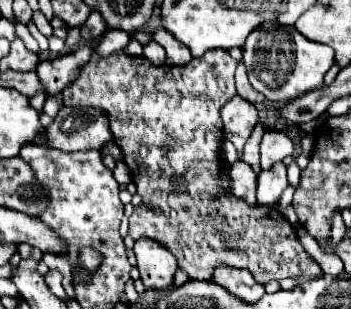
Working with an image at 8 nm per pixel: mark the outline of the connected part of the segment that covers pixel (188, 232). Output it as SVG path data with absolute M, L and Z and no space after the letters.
M225 49L207 51L207 55L181 67L155 67L145 57L129 57L123 51L115 51L105 59L93 53L89 63L81 69L79 77L69 87L65 87L63 97L65 105L69 107L97 107L107 113L113 141L121 147L123 161L131 169L133 183L137 185L137 193L143 199L143 203L129 217L129 235L135 241L143 237L157 239L157 243L167 247L177 257L179 269L183 269L191 279L207 281L211 279L211 267L219 265L247 269L253 273L255 281L263 285L271 279L281 281L285 277L299 277L303 273L319 275L319 265L303 253L293 225L277 209L255 207L255 213L251 213L251 207L243 199L235 197L219 185L225 165L221 157L221 109L235 95L235 69L237 61Z

